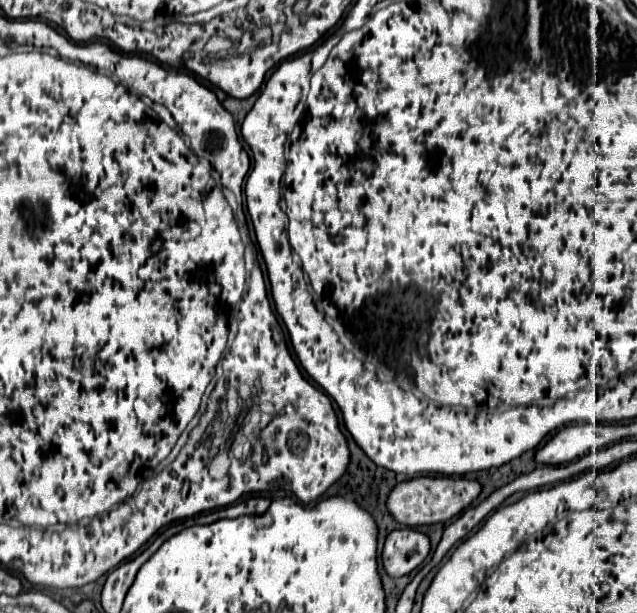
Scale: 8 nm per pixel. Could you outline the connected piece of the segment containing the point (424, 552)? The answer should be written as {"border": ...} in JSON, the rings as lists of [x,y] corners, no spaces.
{"border":[[[394,529],[388,533],[382,549],[382,565],[390,577],[402,577],[414,571],[430,553],[430,541],[414,529]]]}

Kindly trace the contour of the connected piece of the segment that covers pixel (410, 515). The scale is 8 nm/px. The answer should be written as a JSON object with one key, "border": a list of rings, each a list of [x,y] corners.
{"border":[[[414,477],[408,481],[398,483],[390,495],[388,495],[388,511],[390,515],[408,527],[418,527],[418,525],[432,525],[440,521],[448,521],[450,517],[462,513],[480,493],[480,483],[478,481],[468,481],[468,479],[454,479],[454,477]]]}

